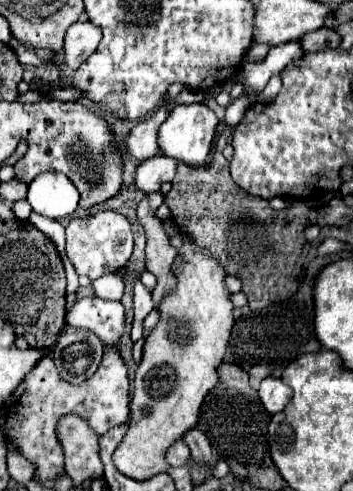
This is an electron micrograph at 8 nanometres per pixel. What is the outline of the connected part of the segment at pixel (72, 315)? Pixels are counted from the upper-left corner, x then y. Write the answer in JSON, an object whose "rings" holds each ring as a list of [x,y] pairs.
{"rings":[[[86,297],[68,311],[66,321],[74,327],[86,327],[96,337],[100,337],[106,347],[120,347],[122,343],[126,317],[124,307],[118,301]]]}

